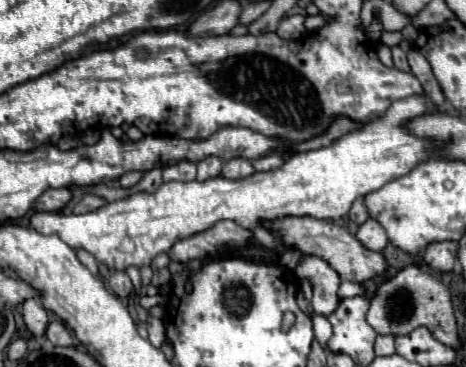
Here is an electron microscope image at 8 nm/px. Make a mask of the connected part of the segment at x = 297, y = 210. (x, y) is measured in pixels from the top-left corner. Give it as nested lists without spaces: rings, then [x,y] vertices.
[[[412,95],[394,101],[384,117],[366,123],[360,131],[352,131],[328,147],[292,155],[280,169],[254,173],[238,181],[226,177],[188,183],[170,181],[162,183],[154,193],[134,193],[84,215],[34,211],[30,227],[42,235],[56,233],[68,247],[92,253],[108,269],[126,269],[130,265],[150,265],[158,253],[170,251],[178,239],[200,233],[222,219],[236,221],[246,229],[260,225],[262,219],[282,215],[340,221],[348,215],[358,195],[378,191],[388,181],[410,173],[410,169],[430,155],[434,149],[432,143],[412,137],[404,127],[406,121],[428,111],[436,111],[436,105],[426,95]]]

